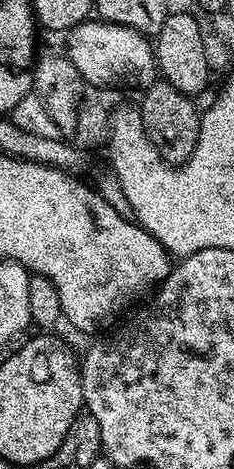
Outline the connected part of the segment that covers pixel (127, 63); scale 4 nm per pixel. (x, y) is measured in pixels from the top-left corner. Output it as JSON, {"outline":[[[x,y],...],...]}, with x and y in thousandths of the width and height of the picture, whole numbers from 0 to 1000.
{"outline":[[[380,43],[286,66],[282,81],[291,126],[316,136],[316,145],[333,145],[333,154],[368,173],[419,188],[551,183],[564,192],[611,196],[671,173],[675,151],[654,92],[573,60],[440,43]]]}

